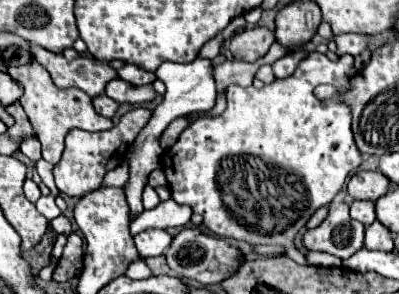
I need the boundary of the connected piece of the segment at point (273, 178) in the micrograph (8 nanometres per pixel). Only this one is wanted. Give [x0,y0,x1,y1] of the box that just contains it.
[162,51,362,263]

